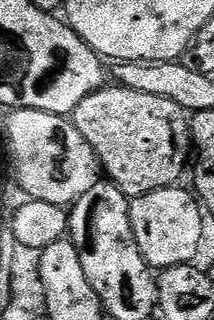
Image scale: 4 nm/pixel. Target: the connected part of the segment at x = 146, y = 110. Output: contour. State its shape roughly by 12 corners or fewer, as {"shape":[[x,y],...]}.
{"shape":[[119,85],[72,110],[103,174],[135,197],[175,187],[190,115]]}

